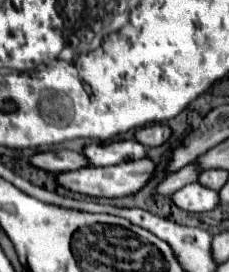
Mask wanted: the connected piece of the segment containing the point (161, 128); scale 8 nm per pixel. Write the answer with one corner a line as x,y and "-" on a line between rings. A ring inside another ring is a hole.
149,125
135,133
135,141
139,141
145,147
157,147
163,145
171,135
171,129
167,125

